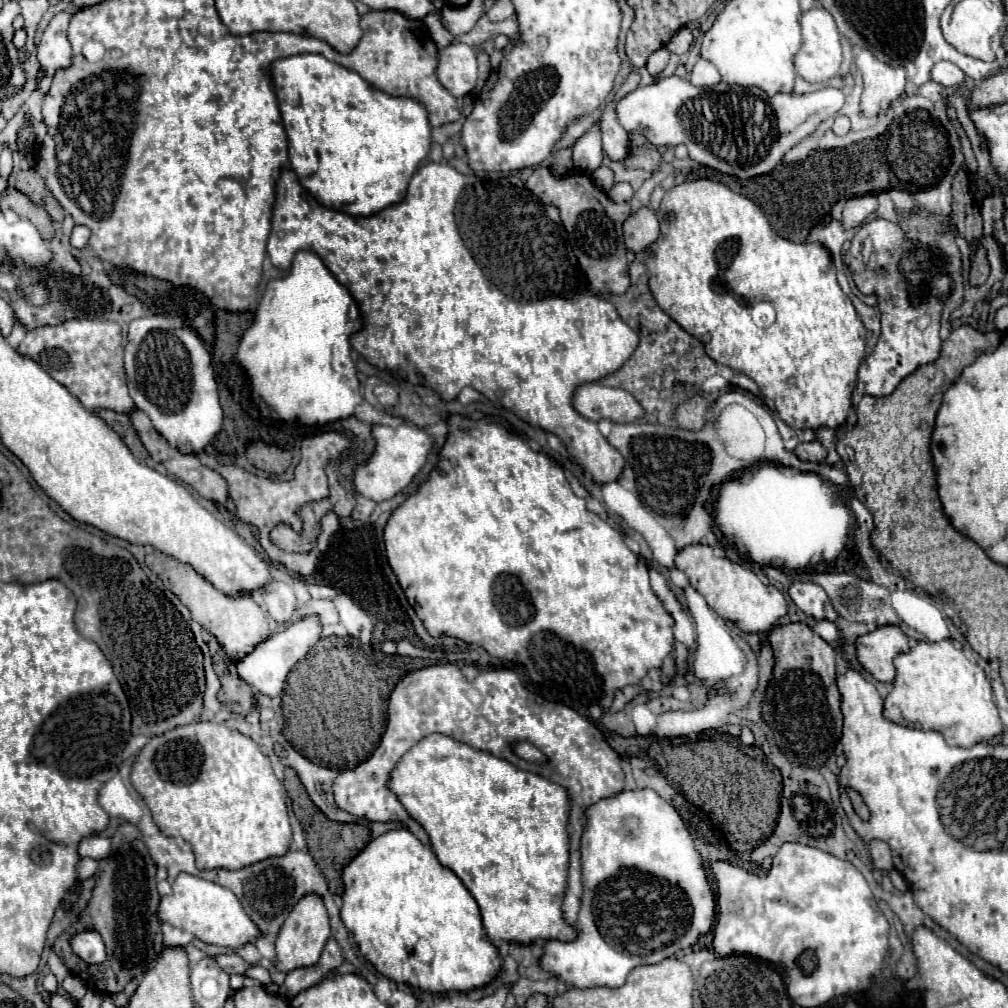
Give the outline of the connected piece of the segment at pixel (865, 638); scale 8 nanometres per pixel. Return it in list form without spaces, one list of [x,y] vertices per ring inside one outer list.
[[[882,625],[876,631],[862,635],[856,641],[856,651],[862,667],[872,673],[874,679],[888,683],[896,677],[894,657],[900,653],[908,653],[910,645],[900,627]]]

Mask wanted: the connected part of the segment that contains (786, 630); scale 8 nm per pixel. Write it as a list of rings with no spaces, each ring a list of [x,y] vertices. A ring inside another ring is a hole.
[[[806,623],[780,625],[770,633],[776,653],[774,677],[764,695],[764,721],[774,731],[776,745],[784,755],[804,767],[820,769],[836,749],[840,733],[840,693],[836,689],[836,653]]]

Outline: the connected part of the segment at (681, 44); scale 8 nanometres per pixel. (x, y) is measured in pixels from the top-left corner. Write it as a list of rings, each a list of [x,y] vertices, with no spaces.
[[[682,27],[682,29],[670,39],[670,43],[668,43],[666,47],[668,47],[672,53],[686,53],[688,47],[690,47],[690,43],[692,43],[692,33],[690,33],[690,29]]]

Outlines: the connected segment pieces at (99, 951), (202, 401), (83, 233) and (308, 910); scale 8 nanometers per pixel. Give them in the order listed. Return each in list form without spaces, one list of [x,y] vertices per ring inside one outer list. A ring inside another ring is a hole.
[[[94,931],[74,935],[70,940],[70,945],[73,953],[82,957],[86,963],[102,963],[106,959],[102,937]]]
[[[148,315],[134,319],[128,329],[124,369],[130,397],[134,399],[136,407],[152,419],[158,433],[164,435],[170,445],[178,447],[182,453],[194,453],[204,449],[216,437],[216,433],[222,427],[222,407],[218,403],[218,387],[214,379],[210,353],[194,329],[190,327],[174,329],[172,325],[164,323],[164,315]]]
[[[76,225],[72,231],[72,237],[70,237],[70,243],[76,249],[84,249],[88,243],[88,237],[90,237],[90,229],[84,225]]]
[[[318,895],[302,897],[276,937],[276,959],[274,959],[276,969],[282,973],[290,973],[300,967],[316,965],[328,939],[330,939],[330,923],[322,899]]]

